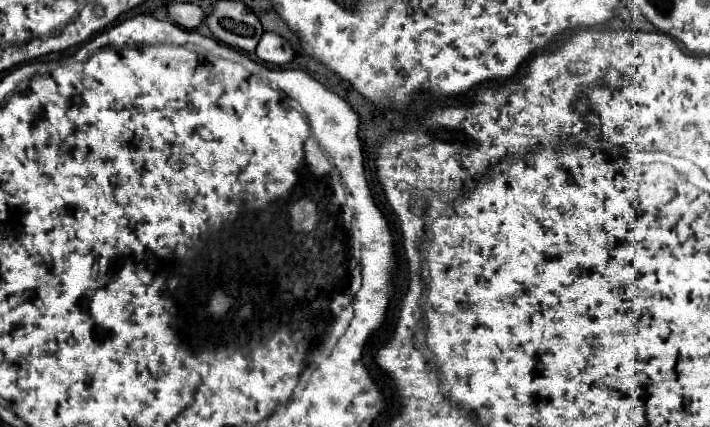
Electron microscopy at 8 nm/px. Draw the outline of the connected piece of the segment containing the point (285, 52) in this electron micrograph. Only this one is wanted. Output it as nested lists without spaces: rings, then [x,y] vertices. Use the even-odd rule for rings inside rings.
[[[264,32],[258,46],[256,46],[256,56],[264,62],[282,66],[282,64],[288,64],[292,60],[294,52],[282,36],[278,36],[274,32]]]

